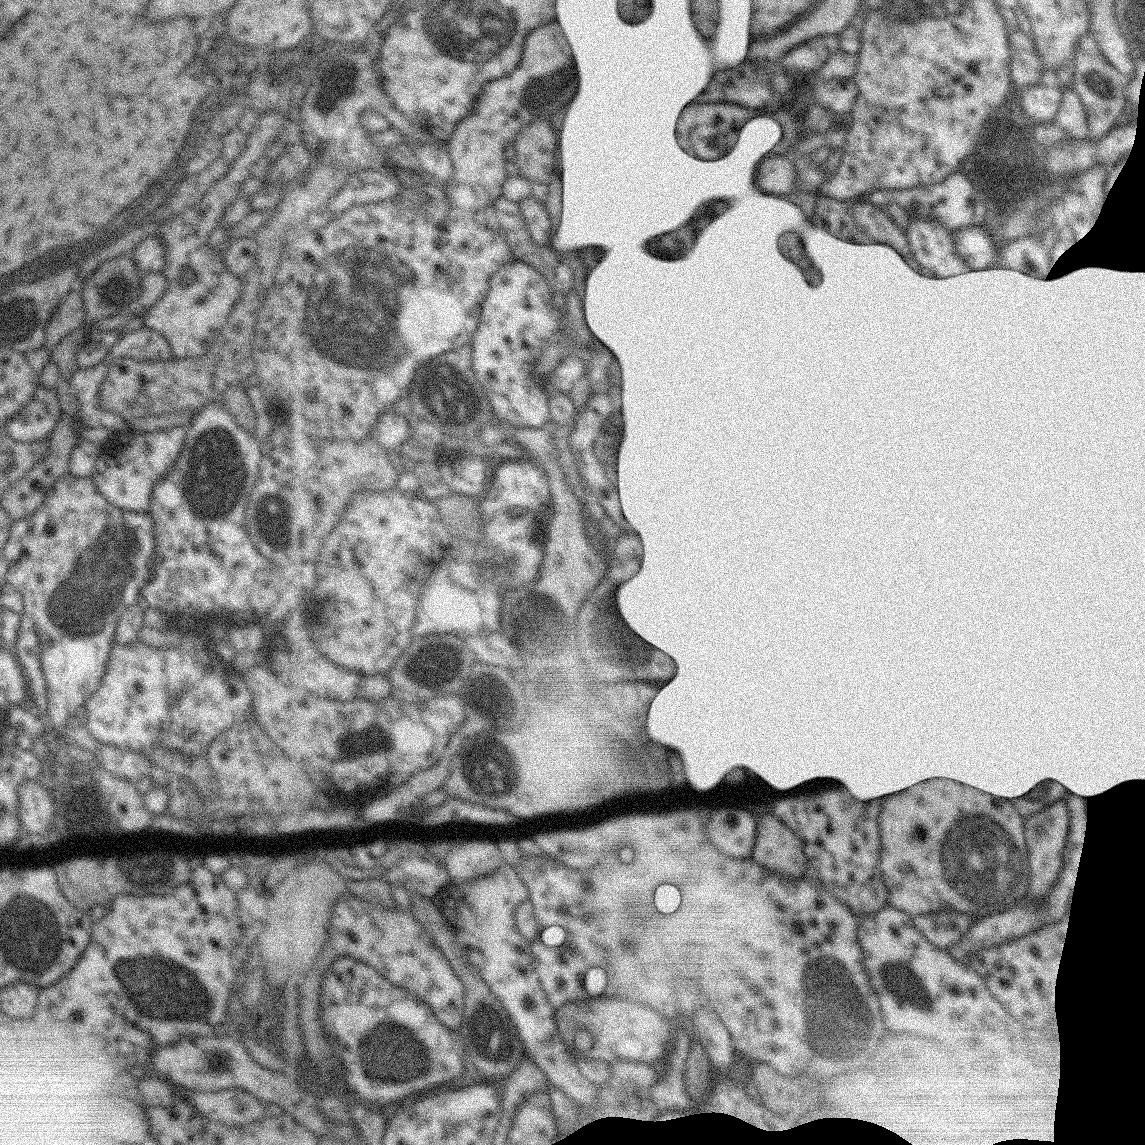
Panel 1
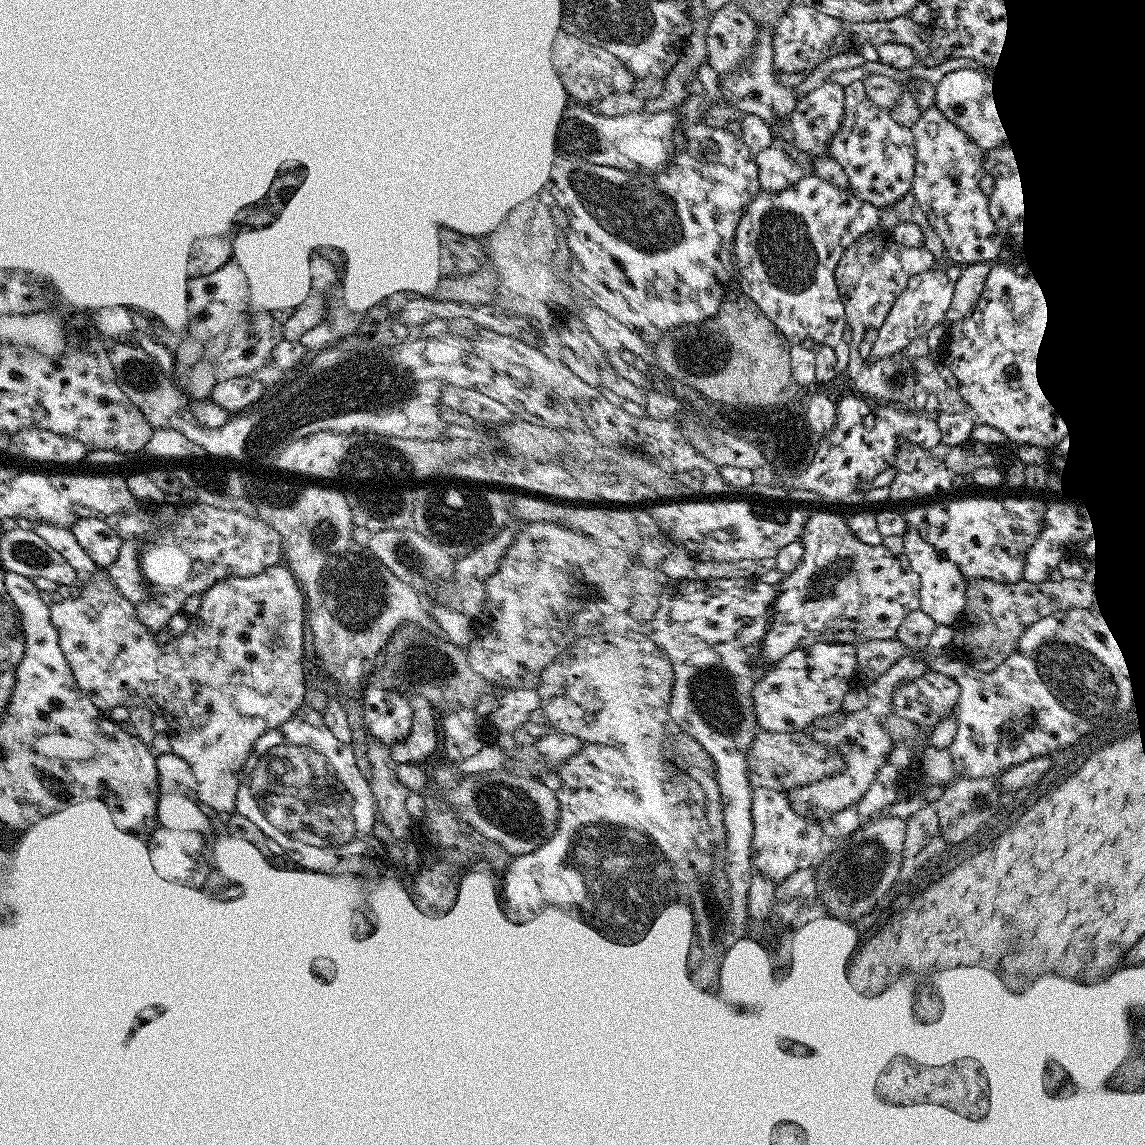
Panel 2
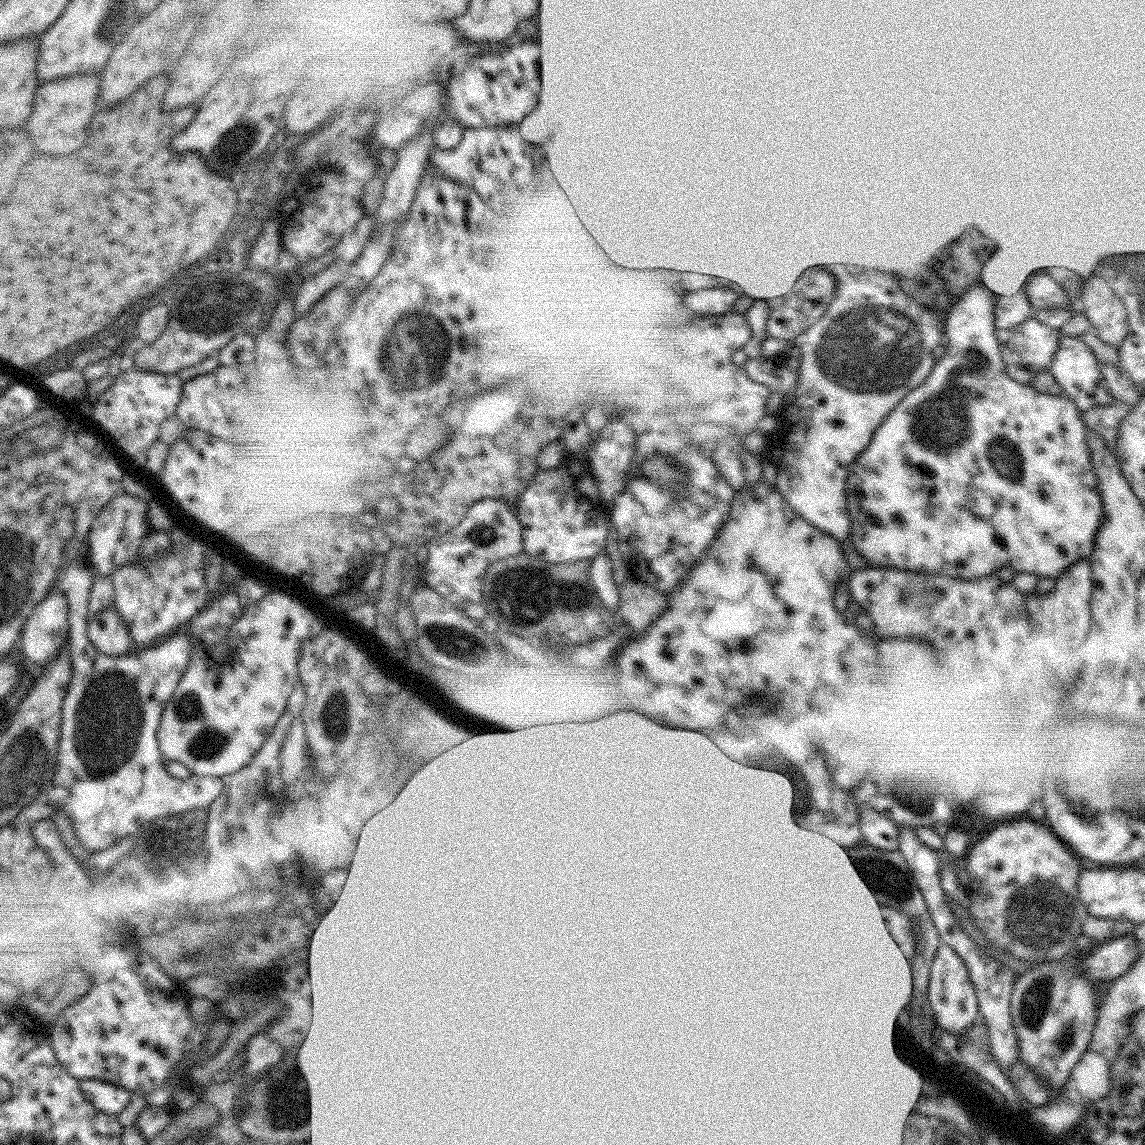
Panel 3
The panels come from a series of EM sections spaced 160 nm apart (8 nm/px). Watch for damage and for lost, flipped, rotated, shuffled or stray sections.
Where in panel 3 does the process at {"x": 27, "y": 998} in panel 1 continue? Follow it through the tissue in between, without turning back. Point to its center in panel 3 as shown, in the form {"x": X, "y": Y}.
{"x": 108, "y": 1097}

